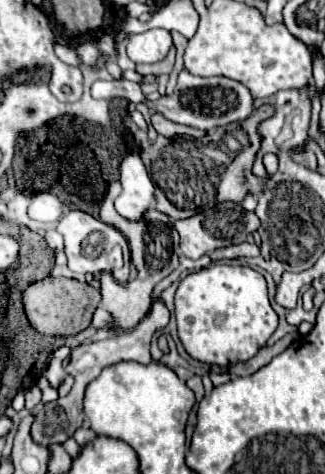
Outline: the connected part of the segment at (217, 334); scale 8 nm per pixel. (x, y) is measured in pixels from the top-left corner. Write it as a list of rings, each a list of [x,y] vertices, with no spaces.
[[[215,262],[185,276],[175,294],[177,334],[187,354],[209,366],[233,366],[253,358],[277,328],[265,278],[249,266]]]

